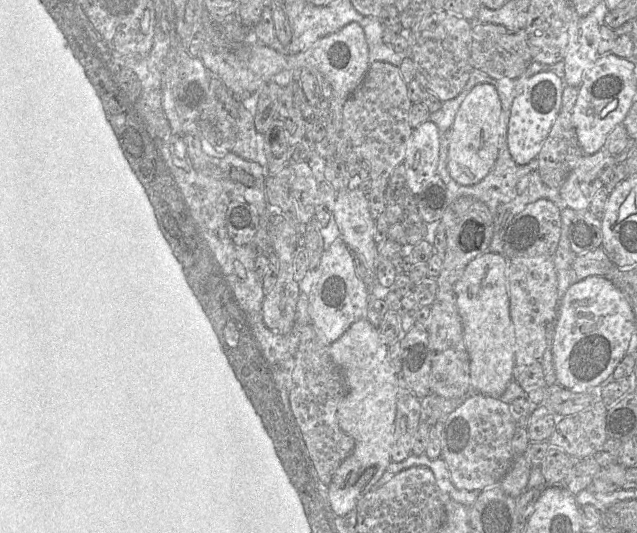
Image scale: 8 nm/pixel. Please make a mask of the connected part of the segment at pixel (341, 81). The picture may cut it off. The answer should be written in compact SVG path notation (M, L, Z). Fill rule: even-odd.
M351 22L341 29L320 38L317 42L298 53L290 53L276 37L270 45L277 52L286 55L284 69L307 69L318 78L324 78L331 86L335 98L346 100L362 83L369 67L369 49L363 28L356 22Z

